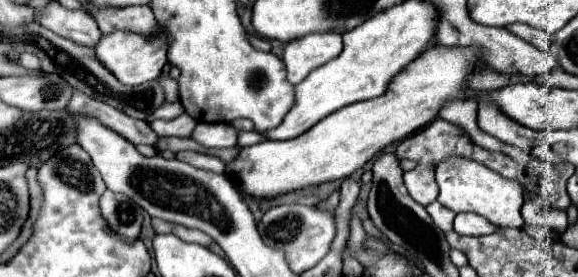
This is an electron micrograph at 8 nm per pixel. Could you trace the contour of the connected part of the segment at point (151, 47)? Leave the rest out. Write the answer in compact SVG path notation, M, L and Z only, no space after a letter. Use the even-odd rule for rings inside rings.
M161 29L161 33L153 39L145 39L141 35L127 35L127 33L113 33L103 35L99 43L95 45L95 53L99 63L111 71L119 83L123 85L141 85L145 81L153 81L161 75L163 65L167 63L167 35Z

